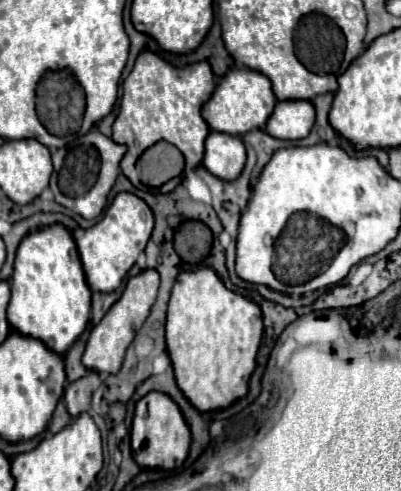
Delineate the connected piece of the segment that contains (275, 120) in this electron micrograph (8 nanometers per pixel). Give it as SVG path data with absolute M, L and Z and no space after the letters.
M284 100L276 104L266 130L280 140L300 140L310 134L314 116L316 112L310 100Z

